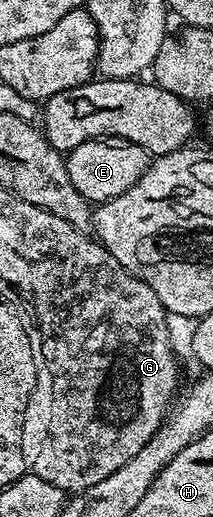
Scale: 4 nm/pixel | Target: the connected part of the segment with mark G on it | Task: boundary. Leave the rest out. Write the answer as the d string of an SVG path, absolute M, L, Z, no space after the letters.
M31 205L26 209L28 215L32 215L32 223L36 223L36 233L40 227L40 239L44 245L44 233L46 233L46 251L48 251L48 279L40 283L40 295L38 299L30 302L30 309L36 312L36 321L40 324L40 337L44 342L38 345L38 364L36 366L36 386L28 400L28 406L24 412L24 426L22 427L22 455L27 472L38 475L38 479L46 479L46 483L54 483L54 487L63 489L65 494L75 495L83 491L86 487L94 487L94 483L102 483L106 475L114 475L122 463L130 463L146 443L160 430L162 420L169 410L170 402L173 400L172 392L176 389L176 364L178 358L172 349L174 340L170 332L170 317L164 308L164 304L154 295L154 291L145 281L139 281L133 273L127 273L106 251L99 241L93 239L87 232L75 229L66 219L58 219L58 215L50 215L50 211L43 209L36 211L36 207Z

